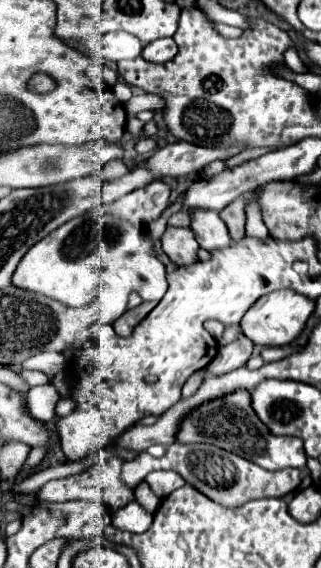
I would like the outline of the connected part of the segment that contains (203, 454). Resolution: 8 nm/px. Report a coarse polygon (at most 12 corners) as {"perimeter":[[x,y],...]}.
{"perimeter":[[174,442],[162,458],[124,462],[128,488],[174,470],[214,502],[236,508],[284,498],[296,468],[268,472],[212,444]]}

